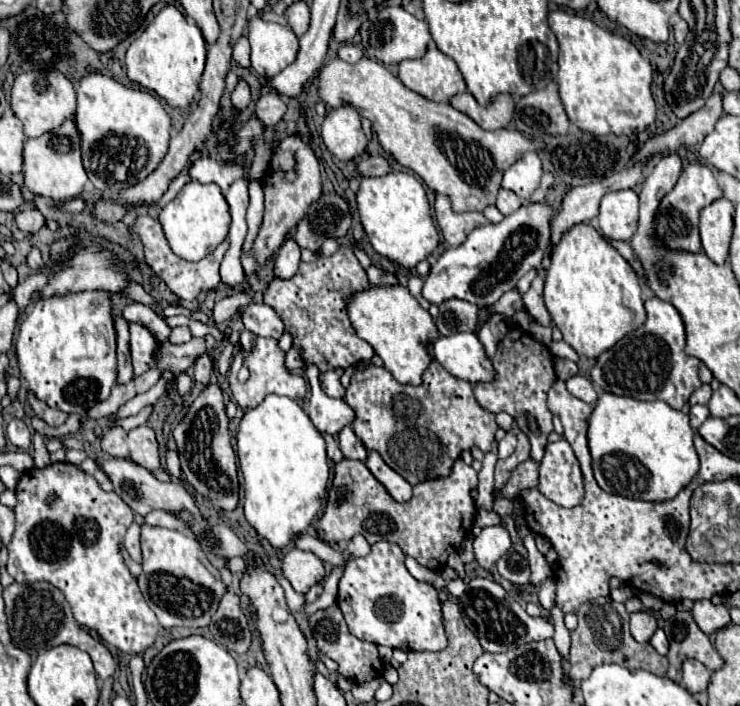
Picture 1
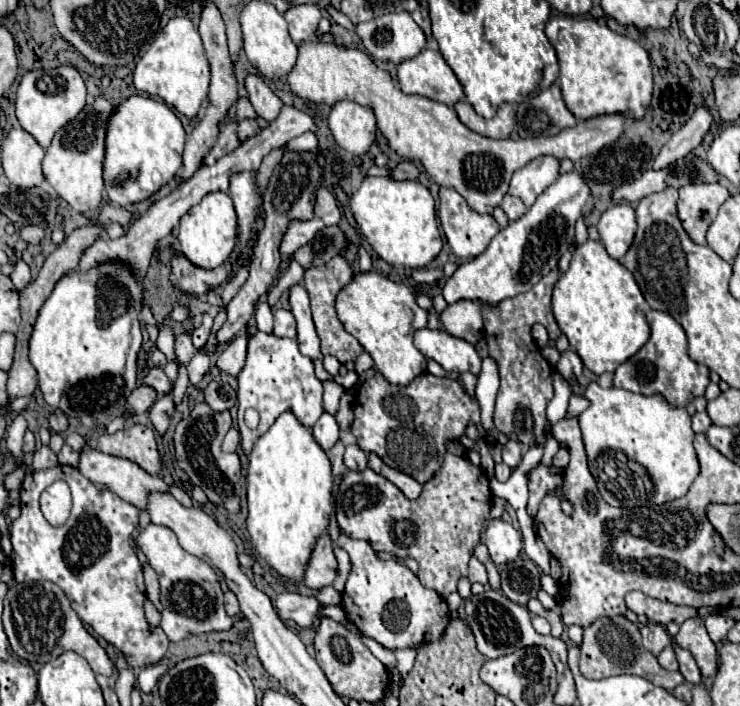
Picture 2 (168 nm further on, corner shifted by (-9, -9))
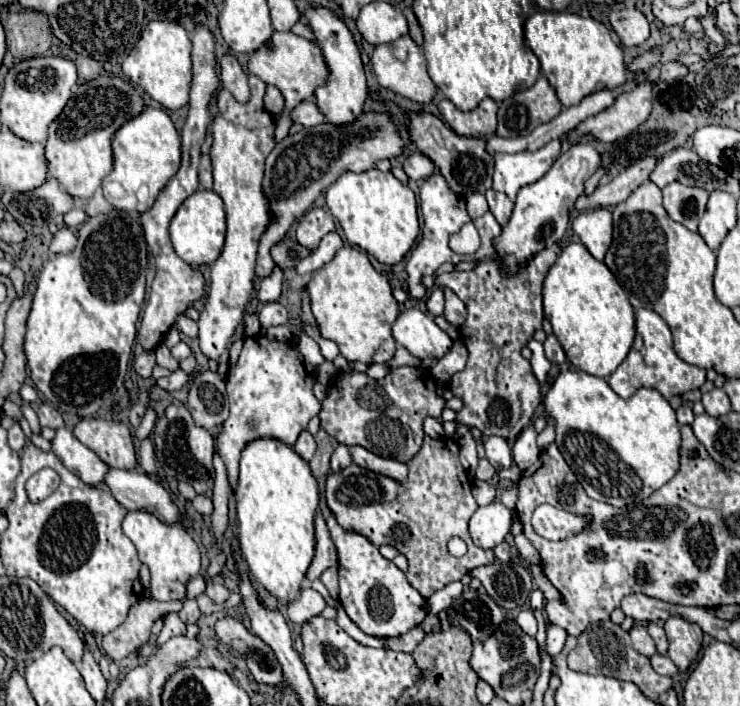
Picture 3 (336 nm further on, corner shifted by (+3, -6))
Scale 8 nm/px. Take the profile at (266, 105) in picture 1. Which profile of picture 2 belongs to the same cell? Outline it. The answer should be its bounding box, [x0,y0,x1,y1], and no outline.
[246,75,284,121]

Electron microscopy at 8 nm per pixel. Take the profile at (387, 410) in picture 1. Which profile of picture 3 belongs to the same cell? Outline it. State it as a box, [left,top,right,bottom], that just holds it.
[320,366,444,460]

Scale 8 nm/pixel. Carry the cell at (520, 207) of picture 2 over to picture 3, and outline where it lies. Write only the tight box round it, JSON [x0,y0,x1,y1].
[484,190,514,226]

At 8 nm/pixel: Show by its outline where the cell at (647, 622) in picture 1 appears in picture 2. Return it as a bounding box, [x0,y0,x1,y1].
[640,623,670,655]

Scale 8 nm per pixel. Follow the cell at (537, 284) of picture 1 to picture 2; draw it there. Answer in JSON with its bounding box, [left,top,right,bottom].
[482,271,560,445]

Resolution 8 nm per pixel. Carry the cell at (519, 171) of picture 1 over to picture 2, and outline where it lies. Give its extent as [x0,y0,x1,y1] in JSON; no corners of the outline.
[508,157,558,207]

